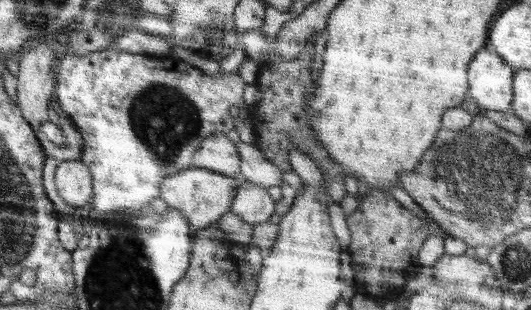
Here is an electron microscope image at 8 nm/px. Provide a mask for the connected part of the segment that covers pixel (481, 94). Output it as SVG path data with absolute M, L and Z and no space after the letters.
M480 49L468 67L468 93L480 108L506 111L513 100L513 75L512 67L502 57Z

